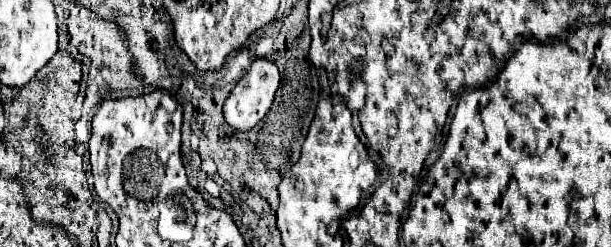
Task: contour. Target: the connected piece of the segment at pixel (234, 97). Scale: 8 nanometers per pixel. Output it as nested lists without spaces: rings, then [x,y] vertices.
[[[255,59],[247,75],[225,99],[225,121],[239,131],[249,131],[255,127],[269,111],[280,84],[277,65],[267,59]]]

